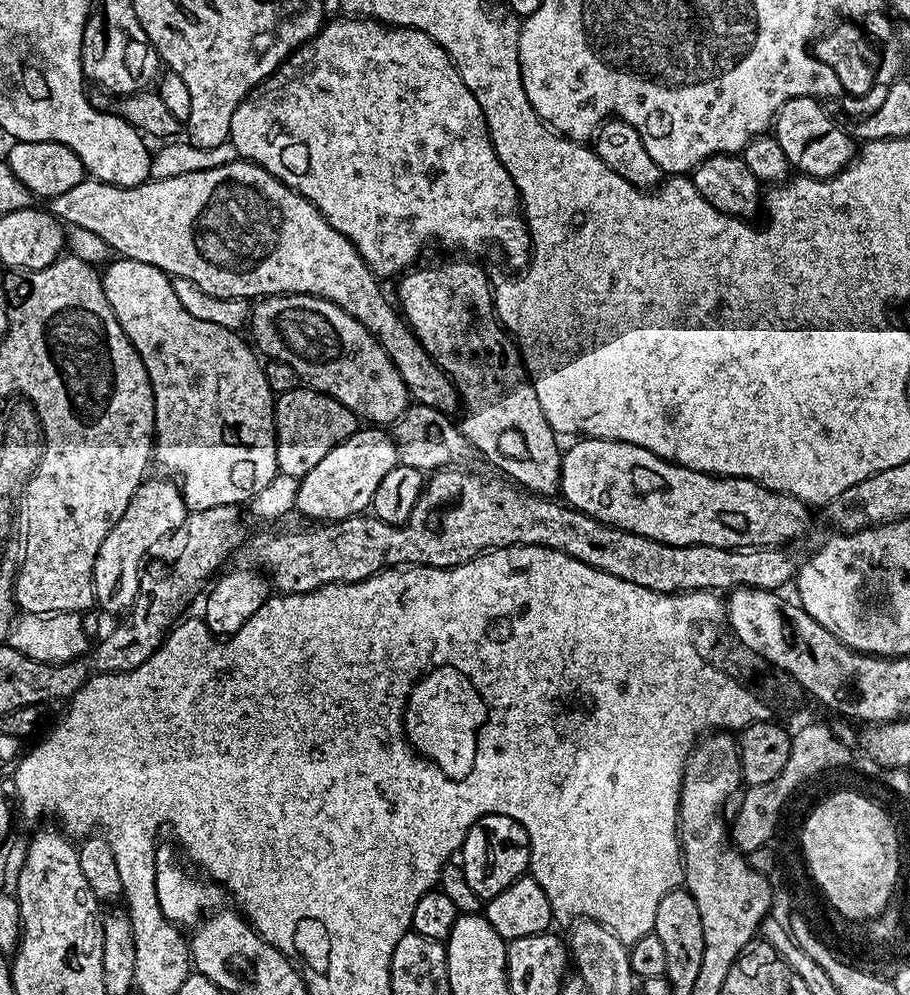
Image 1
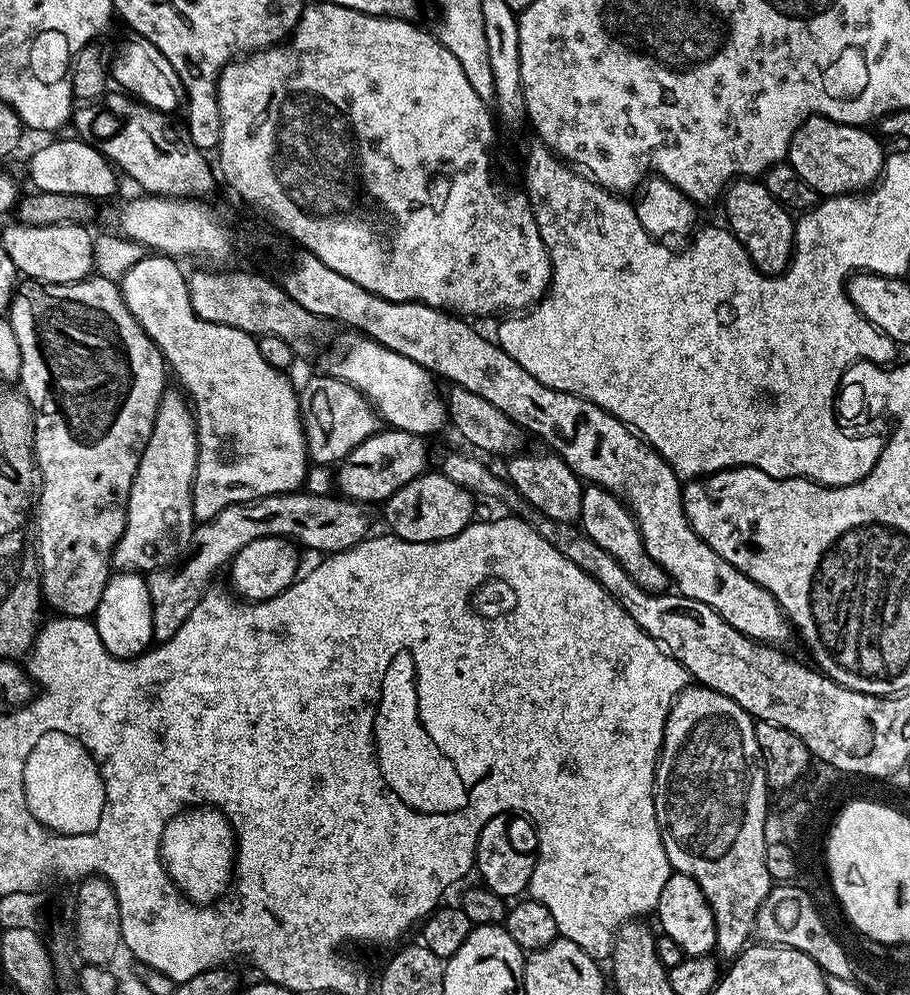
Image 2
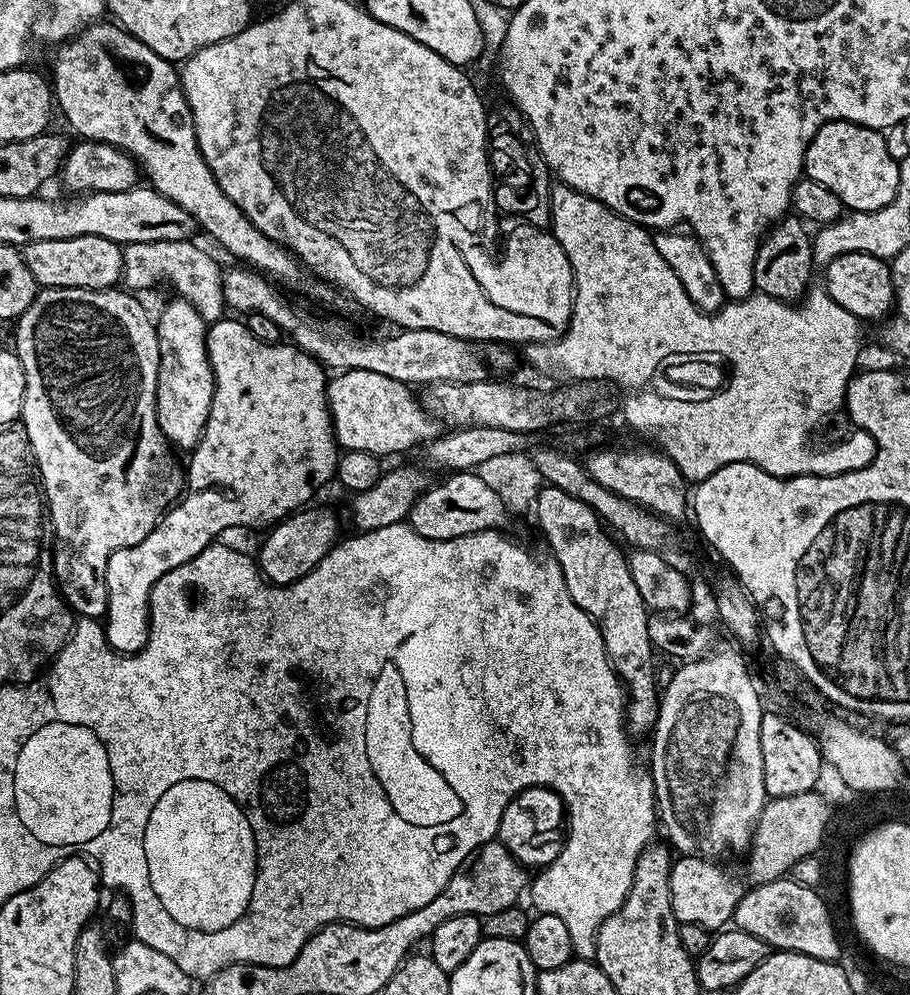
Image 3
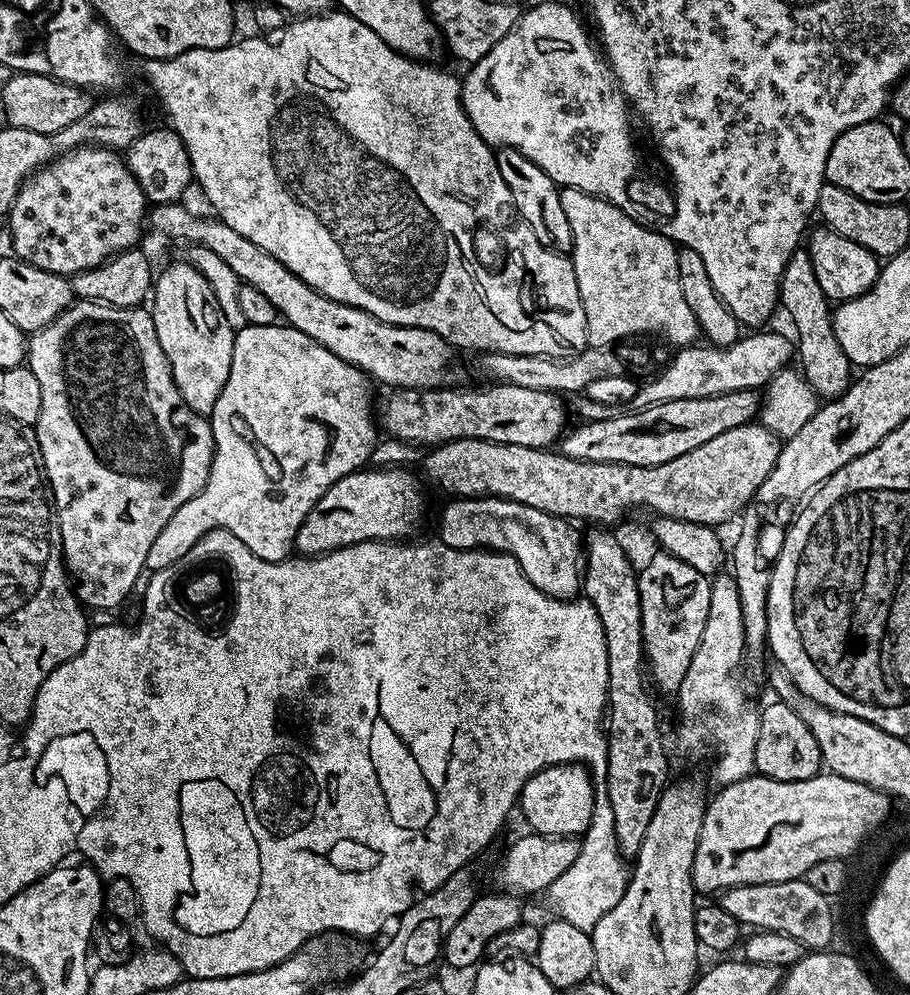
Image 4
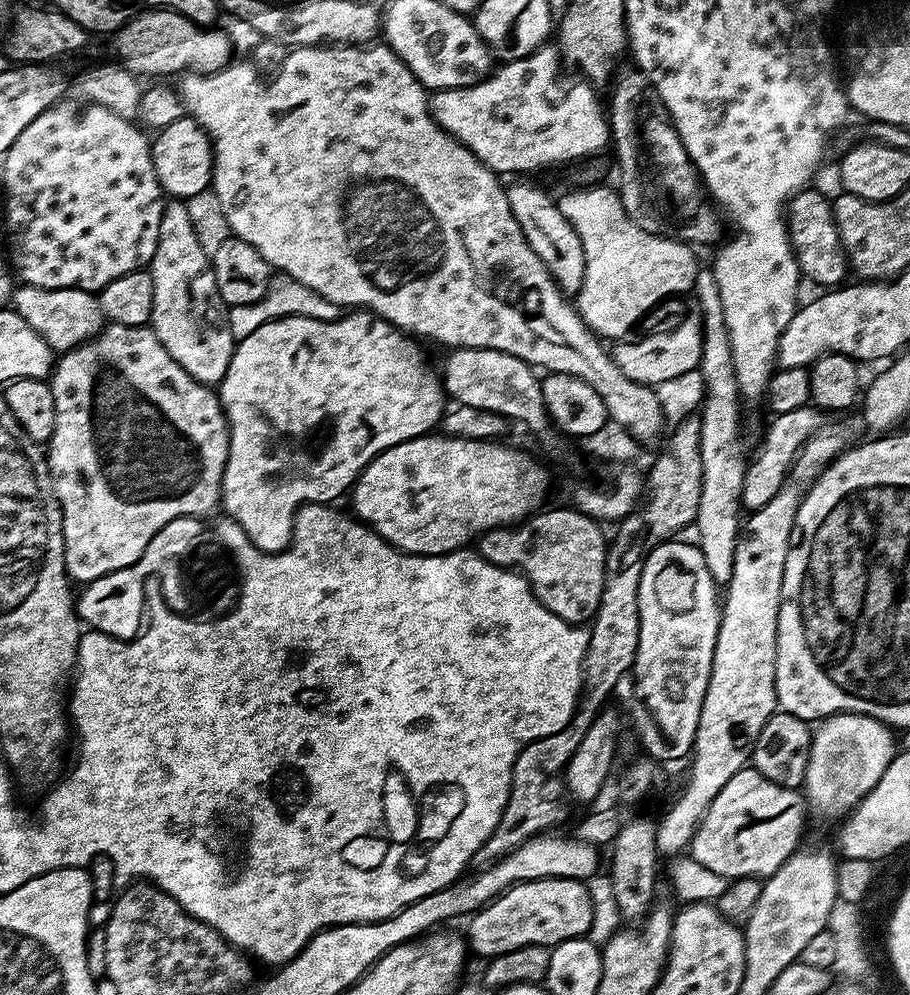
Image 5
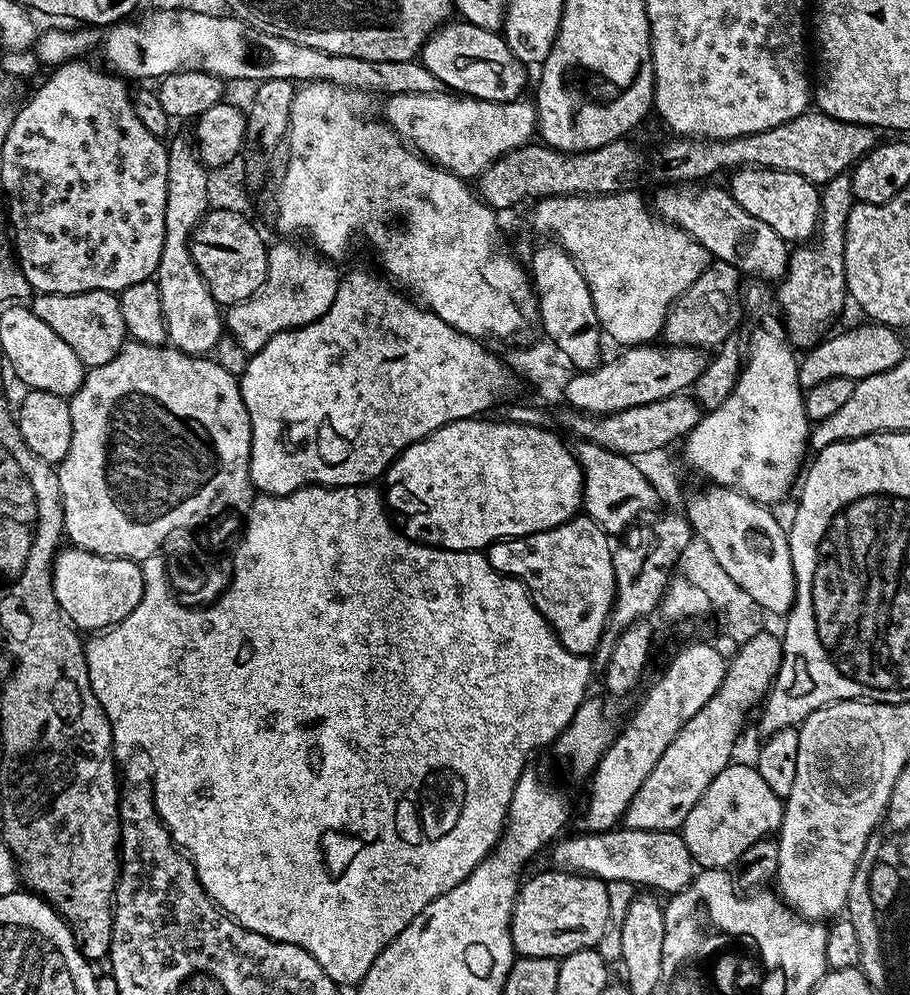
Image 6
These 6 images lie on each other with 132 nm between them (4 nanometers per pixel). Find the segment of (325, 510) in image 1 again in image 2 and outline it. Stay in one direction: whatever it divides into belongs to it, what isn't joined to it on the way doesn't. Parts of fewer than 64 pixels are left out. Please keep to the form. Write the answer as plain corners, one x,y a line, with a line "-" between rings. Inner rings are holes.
381,430
366,442
354,446
346,459
335,469
335,487
339,495
349,500
359,500
365,506
379,505
392,497
406,482
423,476
428,464
428,448
425,437
409,432

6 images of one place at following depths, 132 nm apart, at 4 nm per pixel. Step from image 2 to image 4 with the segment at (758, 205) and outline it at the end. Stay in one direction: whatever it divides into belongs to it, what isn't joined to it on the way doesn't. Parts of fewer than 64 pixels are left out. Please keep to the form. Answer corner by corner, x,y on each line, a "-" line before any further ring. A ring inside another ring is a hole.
796,251
786,262
786,270
782,270
780,275
779,307
788,311
788,316
800,335
798,364
800,360
799,371
805,382
821,401
837,400
854,379
854,365
846,358
842,346
838,346
838,338
832,329
833,309
828,296
822,294
822,286
818,286
814,262
810,262
807,251

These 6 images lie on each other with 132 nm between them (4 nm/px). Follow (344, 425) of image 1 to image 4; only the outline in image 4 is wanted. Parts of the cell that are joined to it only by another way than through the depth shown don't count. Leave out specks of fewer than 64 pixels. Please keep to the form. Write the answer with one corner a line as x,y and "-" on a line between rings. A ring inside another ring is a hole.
499,382
487,386
489,388
464,388
461,392
456,386
389,391
388,401
384,404
383,431
385,428
389,437
419,446
474,438
514,446
548,448
564,435
569,421
563,395
546,390
526,390
526,386

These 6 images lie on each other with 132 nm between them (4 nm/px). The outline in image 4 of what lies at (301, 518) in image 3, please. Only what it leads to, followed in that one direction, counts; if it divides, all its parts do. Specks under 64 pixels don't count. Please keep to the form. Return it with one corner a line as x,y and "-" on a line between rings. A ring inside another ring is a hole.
368,466
338,478
306,514
298,526
294,548
301,557
315,558
367,540
403,541
420,524
424,516
421,481
407,467

